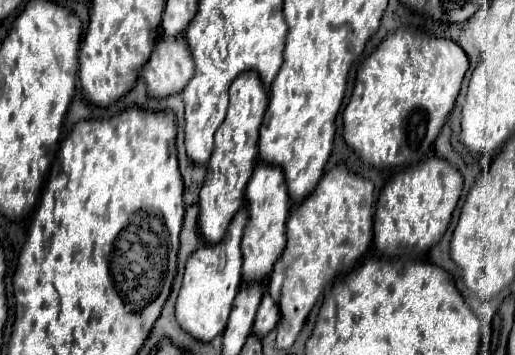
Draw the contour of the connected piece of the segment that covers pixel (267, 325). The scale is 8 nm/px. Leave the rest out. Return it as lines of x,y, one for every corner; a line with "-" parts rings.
265,294
263,300
261,300
261,306
259,306
259,310
257,310
257,316
255,316
253,332
263,338
265,334
269,334
269,332
277,326
279,318
281,318
279,302
275,302
269,294

